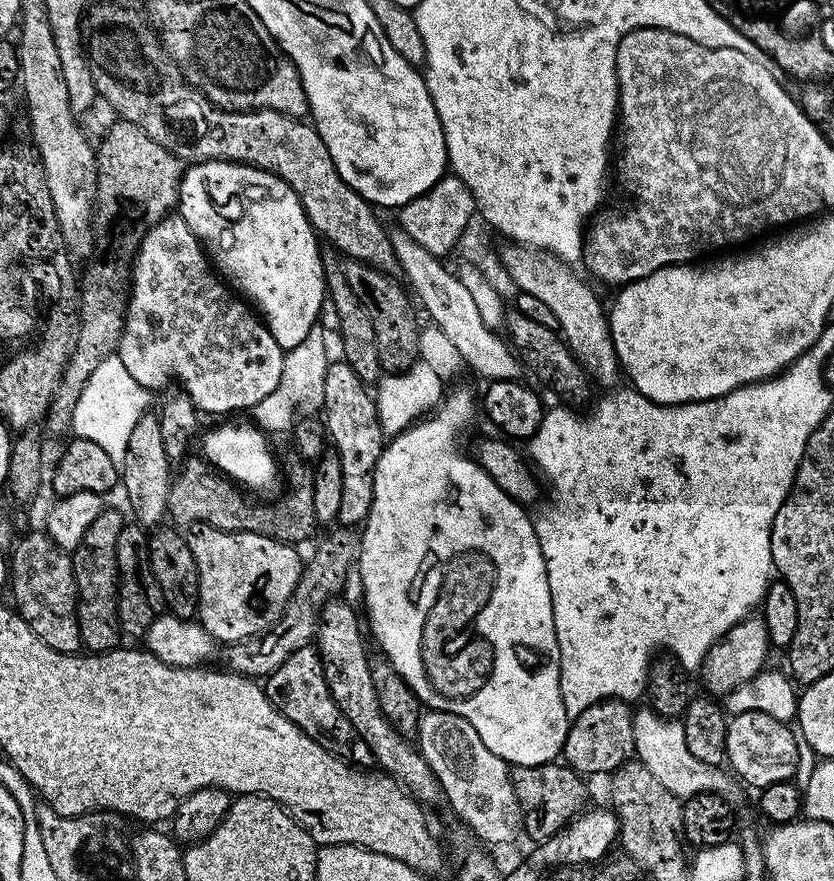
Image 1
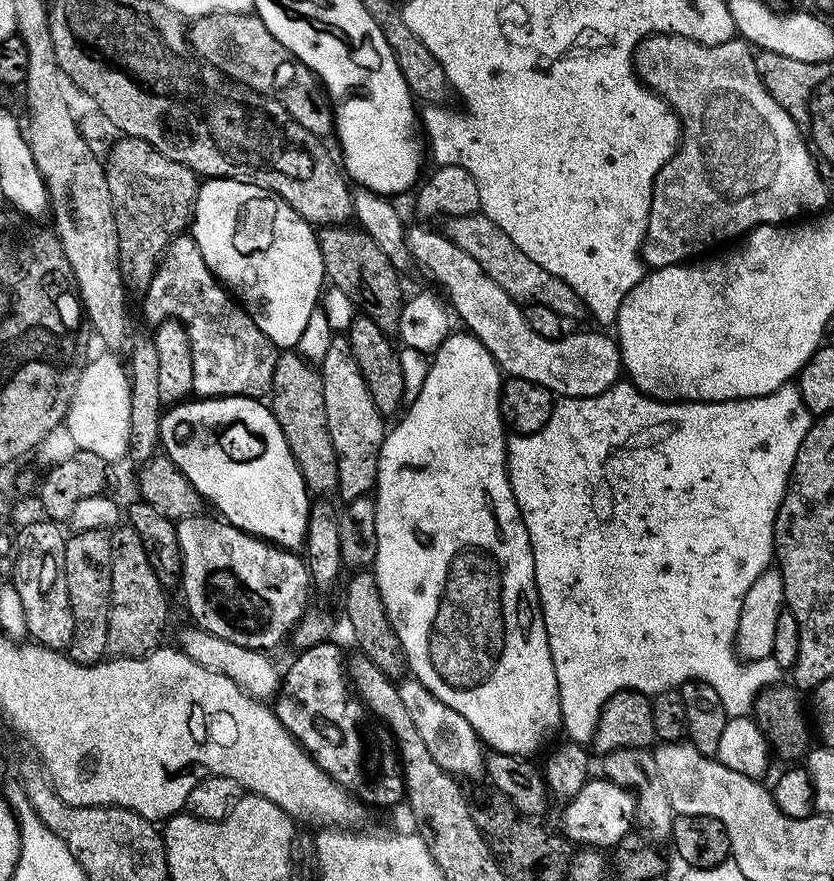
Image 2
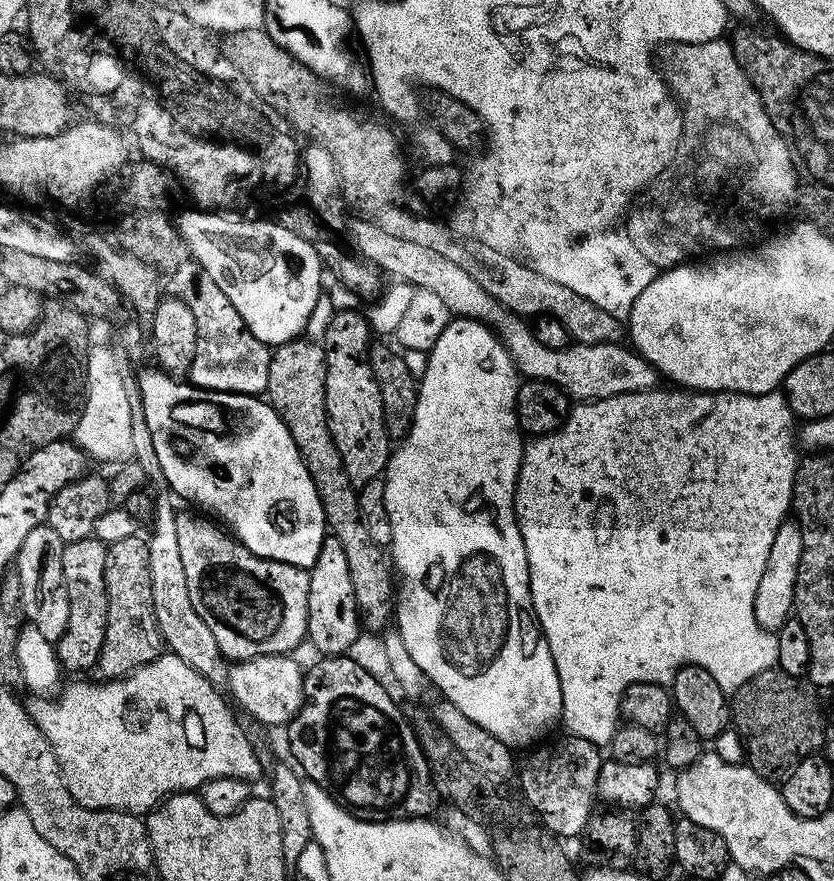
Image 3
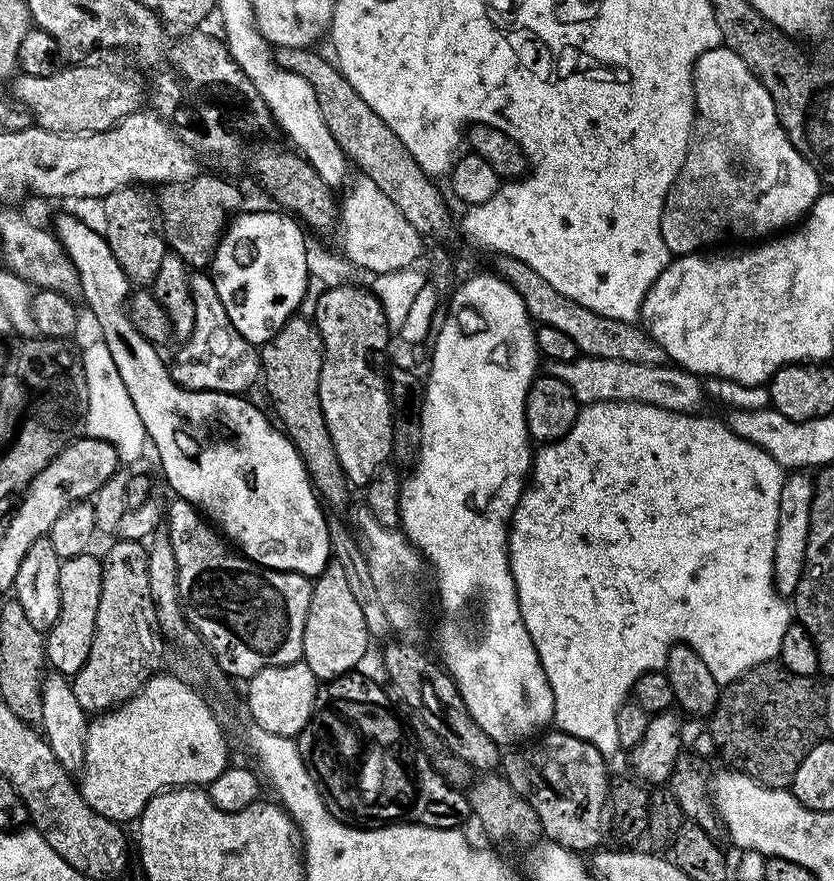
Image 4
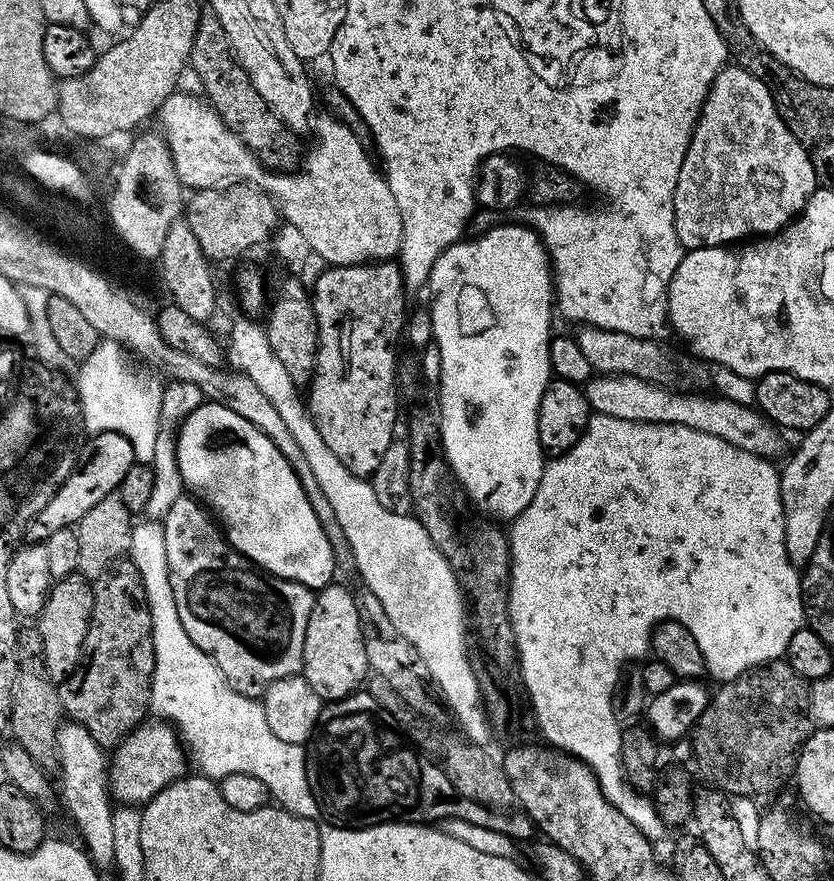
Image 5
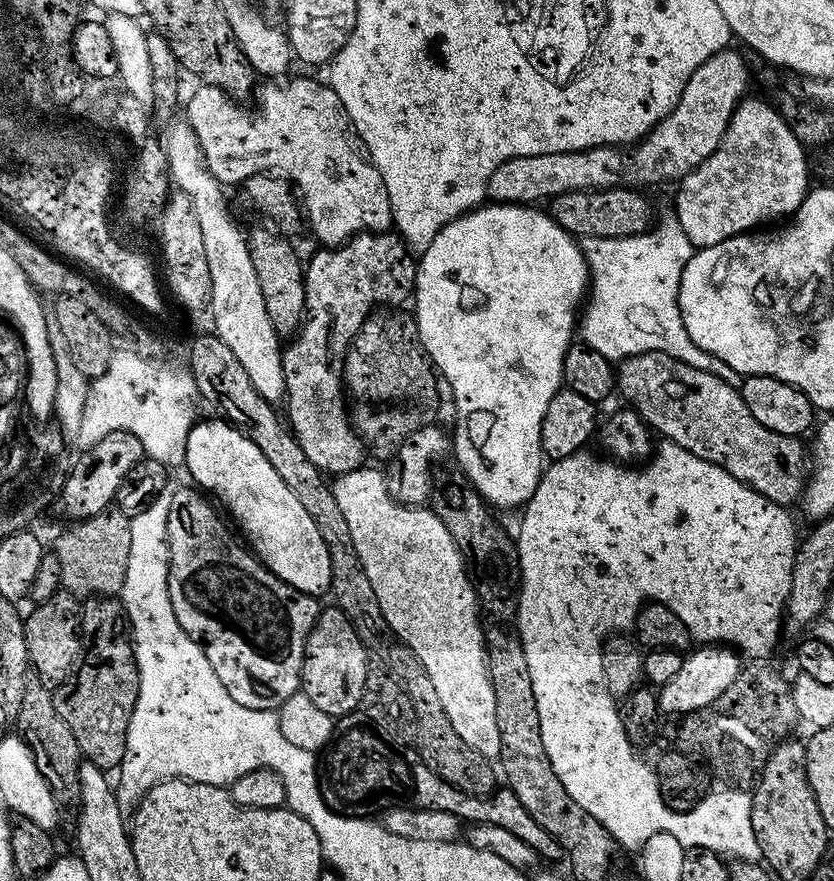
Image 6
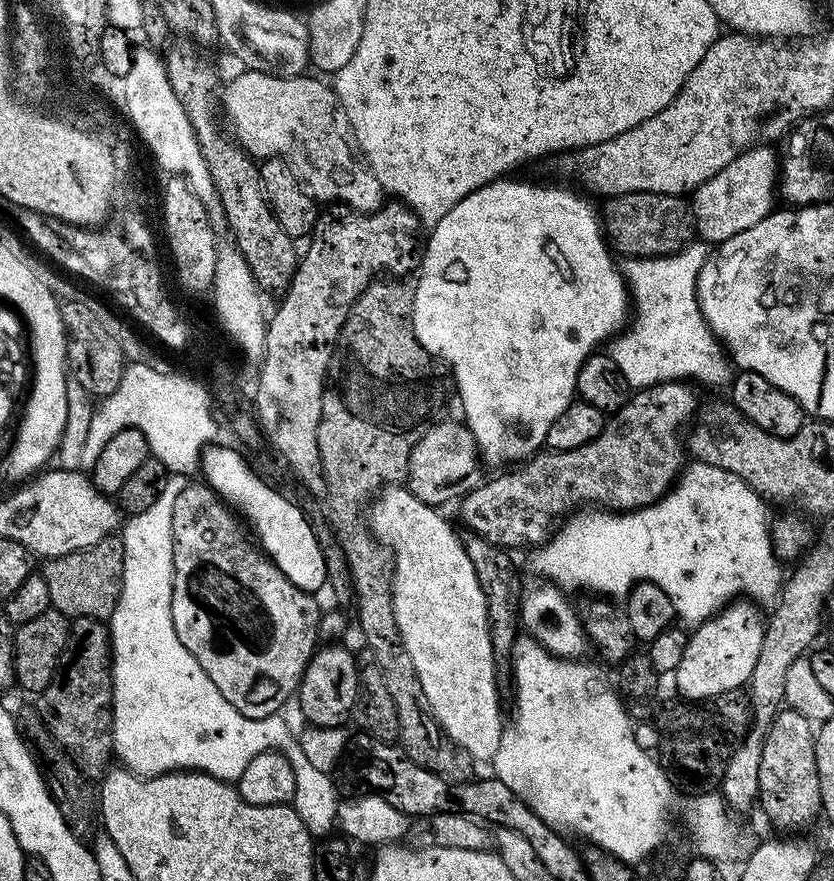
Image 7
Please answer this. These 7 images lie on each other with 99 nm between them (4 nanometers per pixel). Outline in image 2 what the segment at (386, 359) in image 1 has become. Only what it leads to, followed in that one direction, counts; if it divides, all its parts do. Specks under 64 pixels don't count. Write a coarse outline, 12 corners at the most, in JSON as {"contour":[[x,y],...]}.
{"contour":[[363,230],[317,231],[325,277],[397,333],[399,269]]}

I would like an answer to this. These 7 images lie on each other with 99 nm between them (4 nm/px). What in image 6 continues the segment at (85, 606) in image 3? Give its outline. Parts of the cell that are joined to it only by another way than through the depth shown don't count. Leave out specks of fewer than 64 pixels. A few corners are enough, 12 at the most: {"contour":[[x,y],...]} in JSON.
{"contour":[[59,591],[23,617],[35,679],[55,690],[80,659],[82,604]]}

